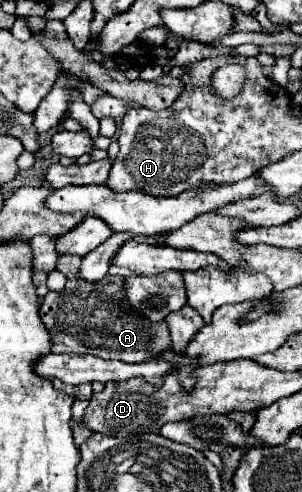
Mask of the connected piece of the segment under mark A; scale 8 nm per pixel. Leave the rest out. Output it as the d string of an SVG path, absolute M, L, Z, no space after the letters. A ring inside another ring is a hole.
M75 274L61 292L47 292L41 304L41 318L51 332L53 352L59 354L93 354L107 360L145 362L153 360L161 350L171 350L167 322L151 322L129 306L125 278L121 276L107 274L101 282L83 282Z

